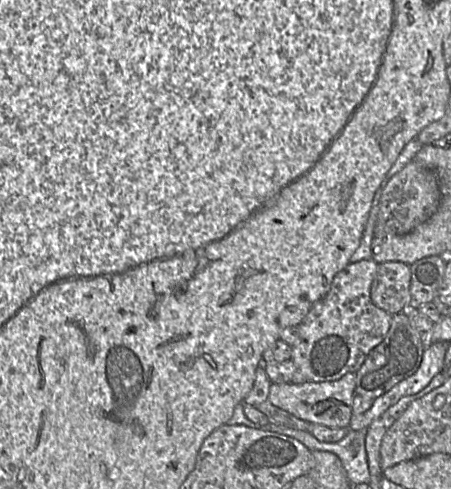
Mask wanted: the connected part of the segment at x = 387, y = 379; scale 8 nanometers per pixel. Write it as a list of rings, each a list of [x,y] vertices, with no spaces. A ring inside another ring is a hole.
[[[411,312],[393,315],[384,340],[367,355],[356,372],[355,393],[363,398],[375,400],[399,382],[412,376],[421,364],[423,353],[424,345],[420,335],[411,325]]]

